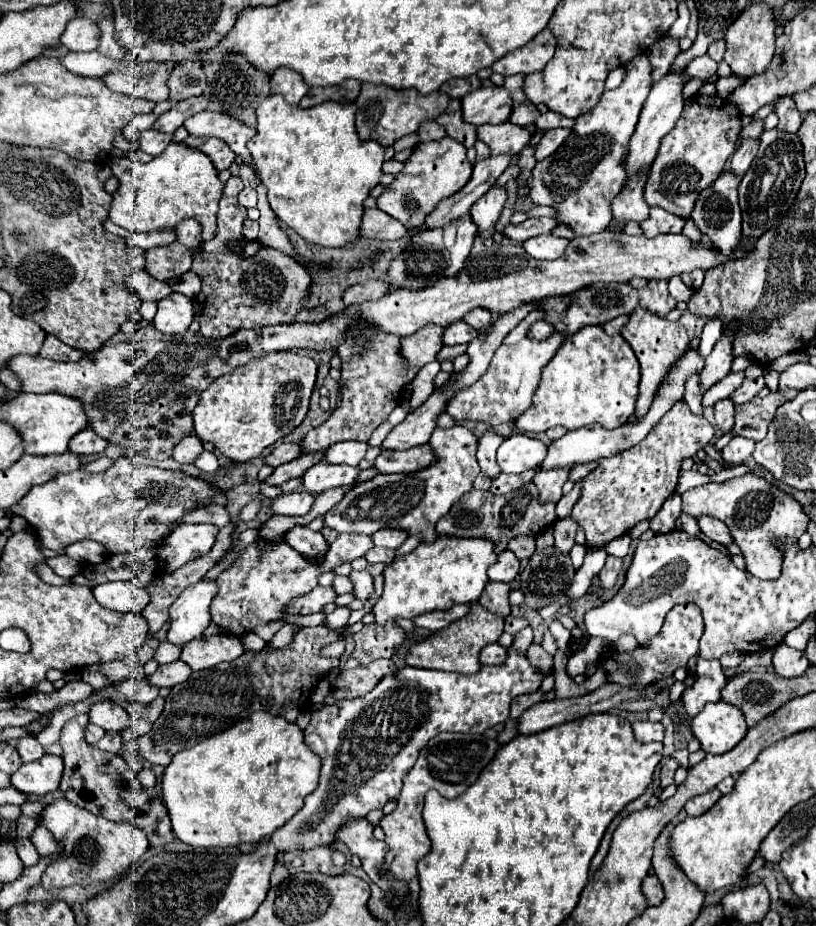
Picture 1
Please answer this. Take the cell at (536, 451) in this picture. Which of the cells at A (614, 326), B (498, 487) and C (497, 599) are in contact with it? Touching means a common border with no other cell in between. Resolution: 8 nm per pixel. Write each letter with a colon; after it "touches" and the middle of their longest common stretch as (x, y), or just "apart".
A: apart
B: touches (518, 472)
C: apart

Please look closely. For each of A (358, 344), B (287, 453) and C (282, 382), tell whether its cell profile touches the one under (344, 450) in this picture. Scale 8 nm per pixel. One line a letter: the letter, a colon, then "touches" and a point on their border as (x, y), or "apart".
A: touches (345, 440)
B: apart
C: apart

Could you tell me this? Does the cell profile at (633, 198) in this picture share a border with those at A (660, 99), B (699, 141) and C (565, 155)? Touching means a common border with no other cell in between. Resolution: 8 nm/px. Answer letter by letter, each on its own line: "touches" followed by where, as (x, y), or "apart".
A: touches (636, 176)
B: touches (642, 193)
C: touches (613, 200)

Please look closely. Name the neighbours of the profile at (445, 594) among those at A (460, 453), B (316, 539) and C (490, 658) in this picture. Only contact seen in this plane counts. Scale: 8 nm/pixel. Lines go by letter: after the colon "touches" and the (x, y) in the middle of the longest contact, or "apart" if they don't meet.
A: touches (430, 542)
B: apart
C: apart

